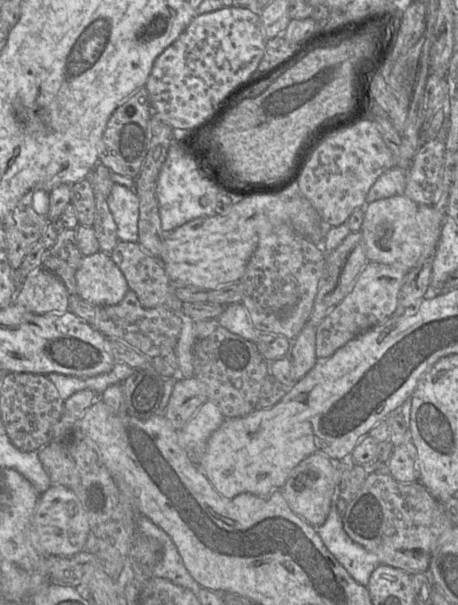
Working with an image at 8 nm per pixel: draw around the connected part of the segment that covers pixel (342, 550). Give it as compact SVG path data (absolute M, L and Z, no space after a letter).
M339 481L335 484L331 509L326 521L314 527L327 550L360 585L367 586L370 575L380 564L377 556L354 542L344 531L342 514L337 509L341 497Z

